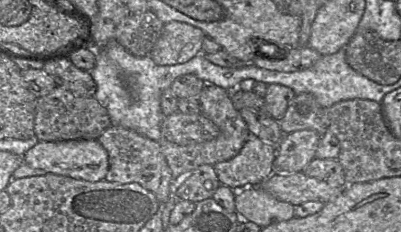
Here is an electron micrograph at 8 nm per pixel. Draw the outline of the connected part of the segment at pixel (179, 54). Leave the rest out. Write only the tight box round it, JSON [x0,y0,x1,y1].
[150,21,205,65]

